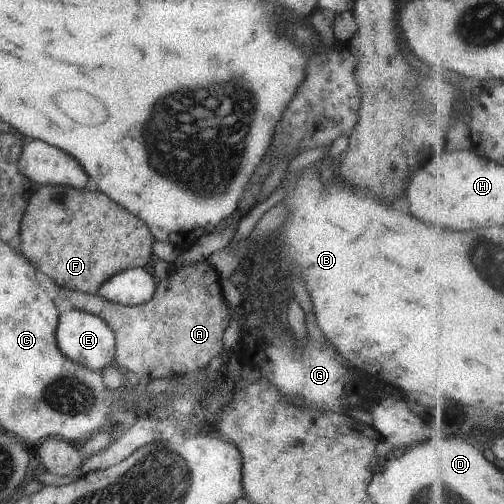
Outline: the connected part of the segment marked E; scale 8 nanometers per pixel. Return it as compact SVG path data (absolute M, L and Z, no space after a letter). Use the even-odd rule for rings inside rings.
M72 308L58 313L55 340L57 348L64 357L89 370L101 371L101 368L109 365L114 360L114 334L98 316L88 312Z

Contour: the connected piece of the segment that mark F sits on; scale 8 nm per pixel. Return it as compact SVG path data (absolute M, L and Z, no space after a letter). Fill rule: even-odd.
M40 185L40 187L29 197L23 216L20 220L19 248L20 252L28 259L35 270L47 274L59 288L69 288L72 291L82 293L95 293L99 285L113 276L119 270L125 268L142 268L149 262L152 254L153 238L148 226L144 222L139 222L139 218L127 214L121 206L113 204L107 196L91 190L75 190L75 188L65 185ZM105 214L105 220L111 222L109 228L101 226L97 236L89 234L89 228L83 230L83 224L91 220L93 216Z

